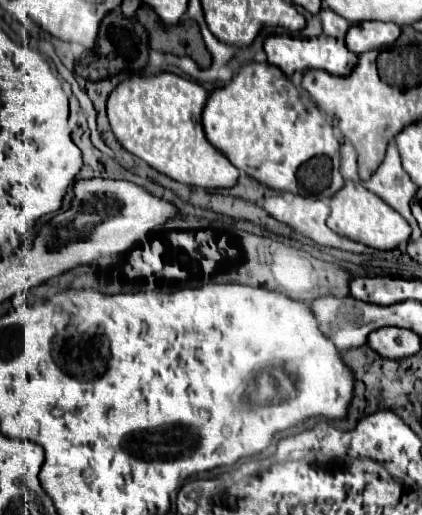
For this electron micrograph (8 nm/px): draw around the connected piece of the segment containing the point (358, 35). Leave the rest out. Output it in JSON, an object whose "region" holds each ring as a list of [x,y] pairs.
{"region":[[[358,22],[348,28],[346,48],[350,52],[362,54],[372,48],[382,48],[392,44],[400,36],[400,26],[388,22]]]}

